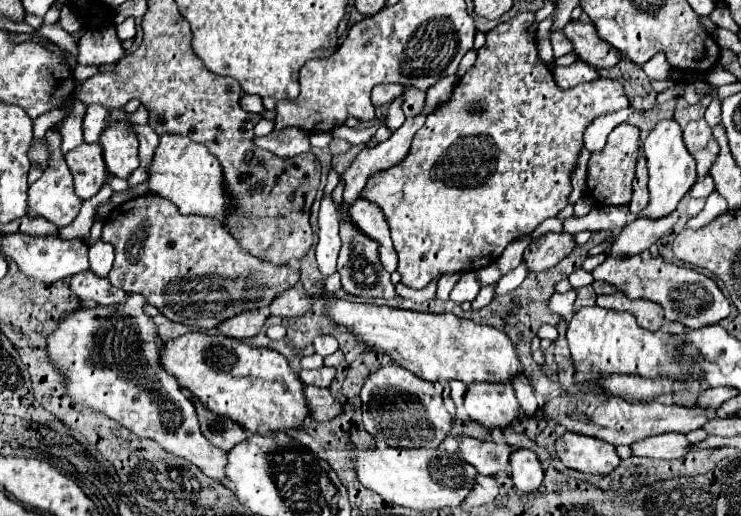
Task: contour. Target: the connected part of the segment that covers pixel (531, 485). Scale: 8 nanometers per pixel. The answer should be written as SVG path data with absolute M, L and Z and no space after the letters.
M517 449L511 453L511 479L523 493L533 493L543 481L543 467L531 449Z

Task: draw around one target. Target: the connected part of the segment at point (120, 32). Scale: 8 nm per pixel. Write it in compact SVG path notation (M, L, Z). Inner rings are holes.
M125 19L121 25L117 25L117 37L121 39L121 41L127 41L127 39L131 39L135 35L135 19Z

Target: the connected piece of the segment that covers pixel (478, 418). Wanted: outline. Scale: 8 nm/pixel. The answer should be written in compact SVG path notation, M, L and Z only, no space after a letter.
M471 383L465 395L465 409L469 419L489 433L509 427L521 415L513 387L495 383Z

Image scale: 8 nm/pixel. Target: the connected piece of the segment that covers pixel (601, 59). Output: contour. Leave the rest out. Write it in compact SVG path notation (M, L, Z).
M571 21L563 33L567 39L573 43L575 53L579 55L581 61L597 67L597 69L609 69L619 63L621 53L607 41L603 41L595 29L593 23L581 23L581 21Z

